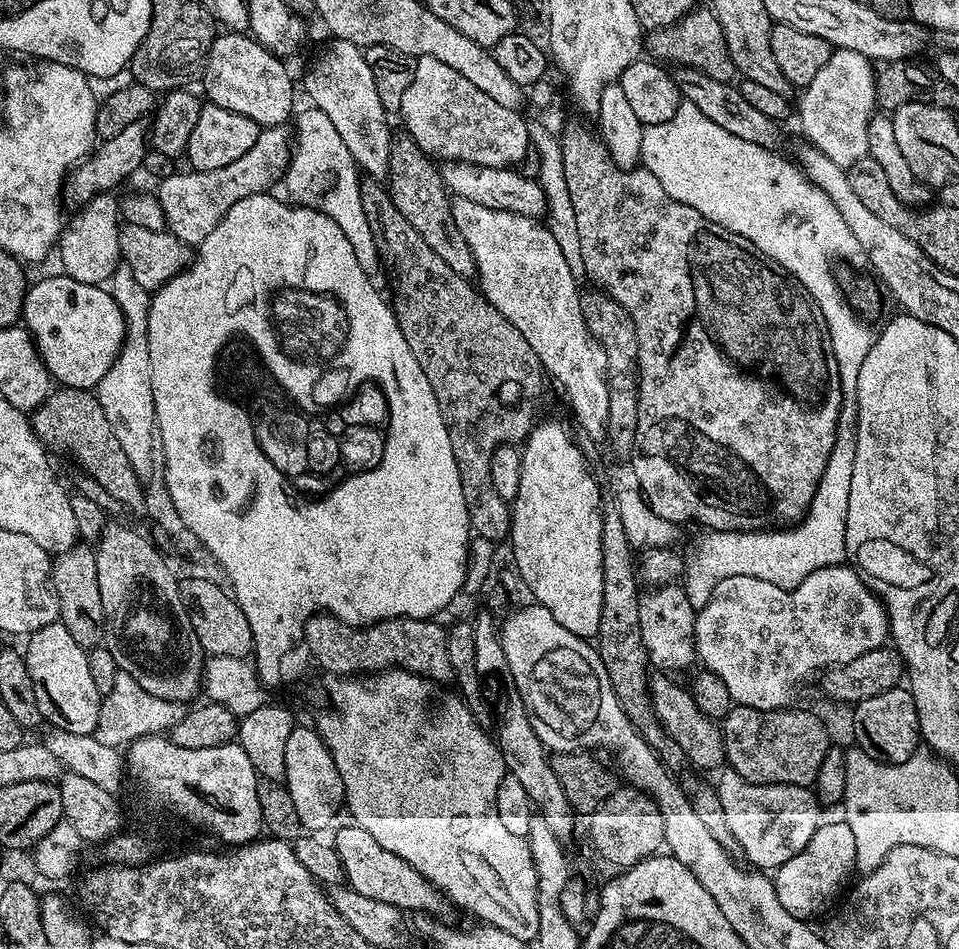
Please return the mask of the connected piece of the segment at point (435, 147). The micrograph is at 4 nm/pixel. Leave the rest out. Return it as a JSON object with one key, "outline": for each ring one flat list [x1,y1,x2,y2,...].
{"outline":[[421,56,415,61,414,82,410,82,410,87,406,89,398,116,399,119,404,119,403,131,421,151,429,158,441,156,441,161,444,162,477,164,480,168,511,169,522,164,524,155,530,147,528,136,530,124,528,120,523,120,520,112,494,102,490,94,482,94,482,90,478,90,474,82,462,78,458,70,446,66,446,62,433,56]]}

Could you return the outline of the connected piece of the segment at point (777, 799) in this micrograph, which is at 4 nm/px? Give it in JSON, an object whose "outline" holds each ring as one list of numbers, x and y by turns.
{"outline":[[724,771,719,773,720,781,715,781,714,787,717,798,721,800,721,810,725,814,726,830,736,839,736,844,744,851,745,858,756,864,752,866,760,870,775,870,784,862,789,862,796,854,801,854,822,823,822,805,817,800,815,791,793,784,755,784,742,778,737,772]]}

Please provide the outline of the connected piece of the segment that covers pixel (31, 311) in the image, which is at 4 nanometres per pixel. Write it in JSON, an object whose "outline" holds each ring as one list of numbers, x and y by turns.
{"outline":[[65,274,57,275,50,277,49,280,40,280,29,287,24,297,22,320,29,333,34,334,34,343,44,362,44,367,48,369,49,377,60,386,92,390,102,378,102,374,106,374,106,370,114,366,114,362,120,356,120,351,124,349,126,317,120,309,120,303,113,298,107,287,99,284,87,285]]}

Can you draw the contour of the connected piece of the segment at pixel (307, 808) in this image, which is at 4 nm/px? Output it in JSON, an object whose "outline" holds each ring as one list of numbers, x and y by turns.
{"outline":[[297,726,286,738,286,774,284,785,294,802,294,810,300,819,300,828,308,834,320,834,333,827,332,819,339,814,344,803,344,780,334,766,334,758,315,727]]}

